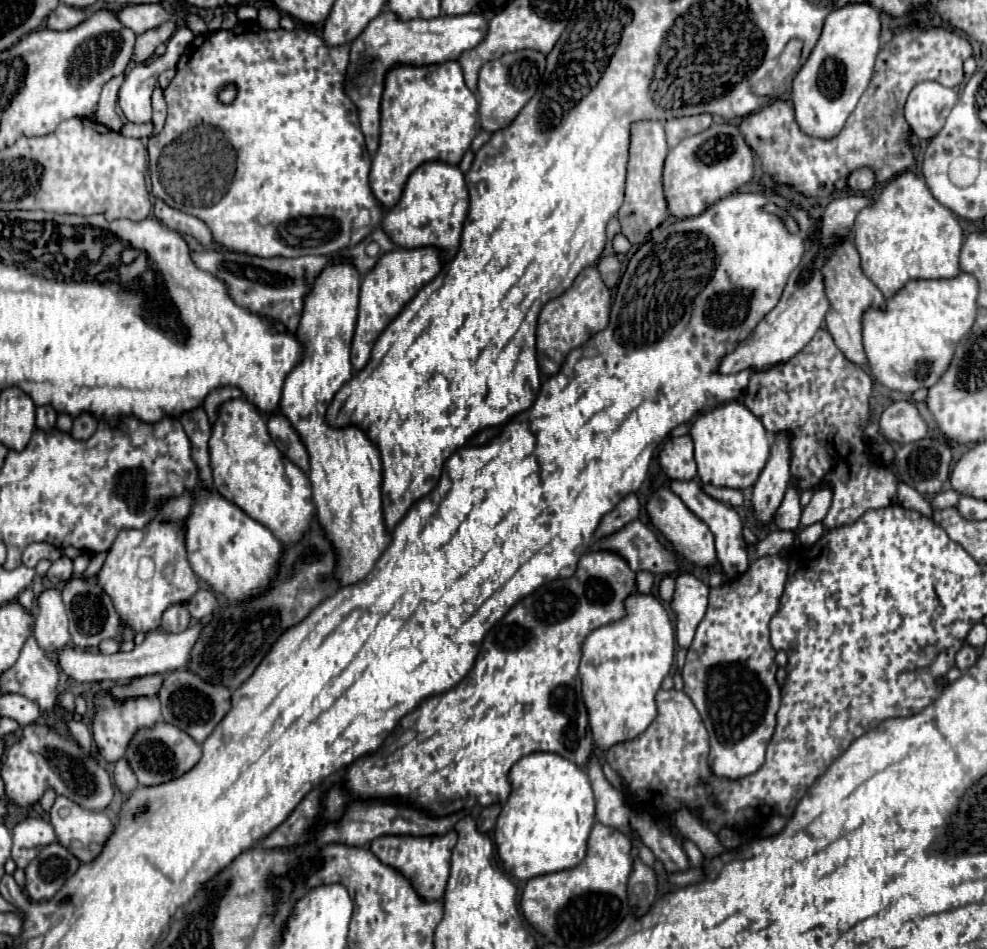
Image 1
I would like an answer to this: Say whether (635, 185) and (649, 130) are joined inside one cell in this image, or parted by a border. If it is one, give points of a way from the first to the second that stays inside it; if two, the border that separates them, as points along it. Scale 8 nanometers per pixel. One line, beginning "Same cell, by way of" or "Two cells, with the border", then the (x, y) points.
Same cell, by way of (644, 158)

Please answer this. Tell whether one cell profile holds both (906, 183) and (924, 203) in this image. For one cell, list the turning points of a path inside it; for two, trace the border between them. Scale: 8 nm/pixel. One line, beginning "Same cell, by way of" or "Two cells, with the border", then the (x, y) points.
Same cell, by way of (914, 193)

